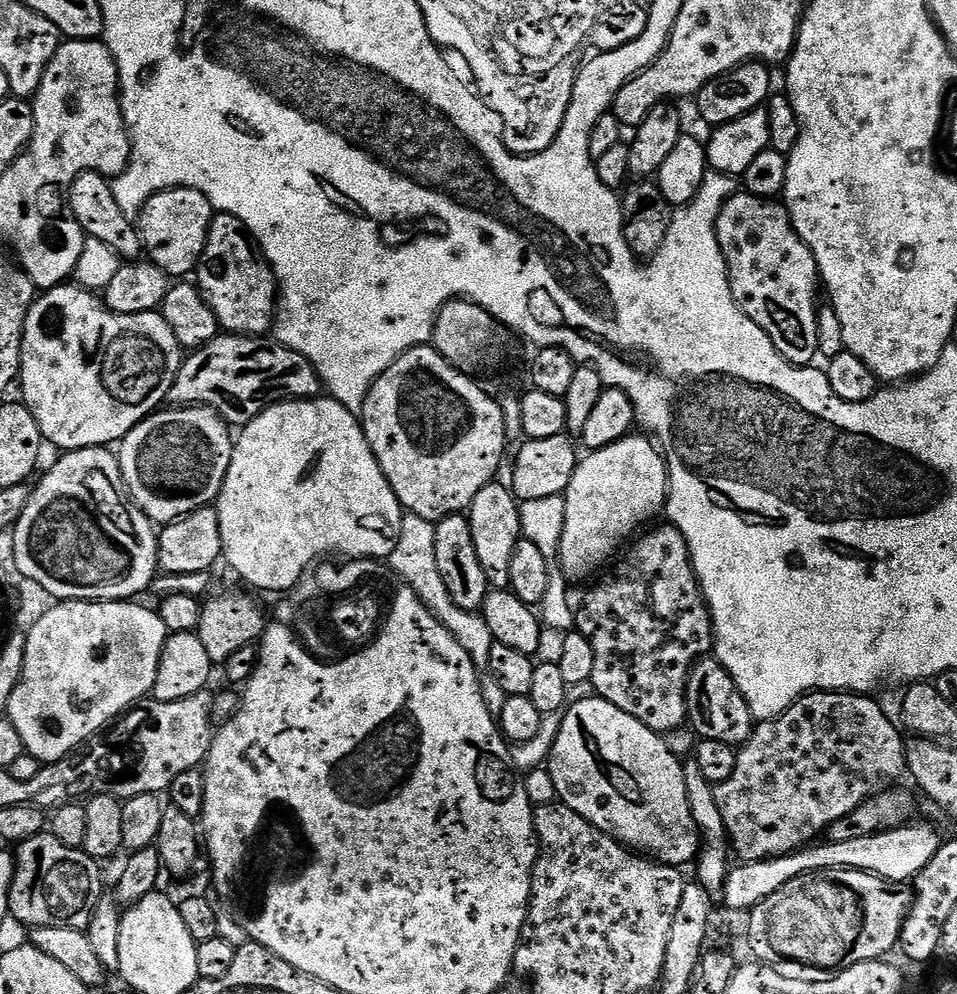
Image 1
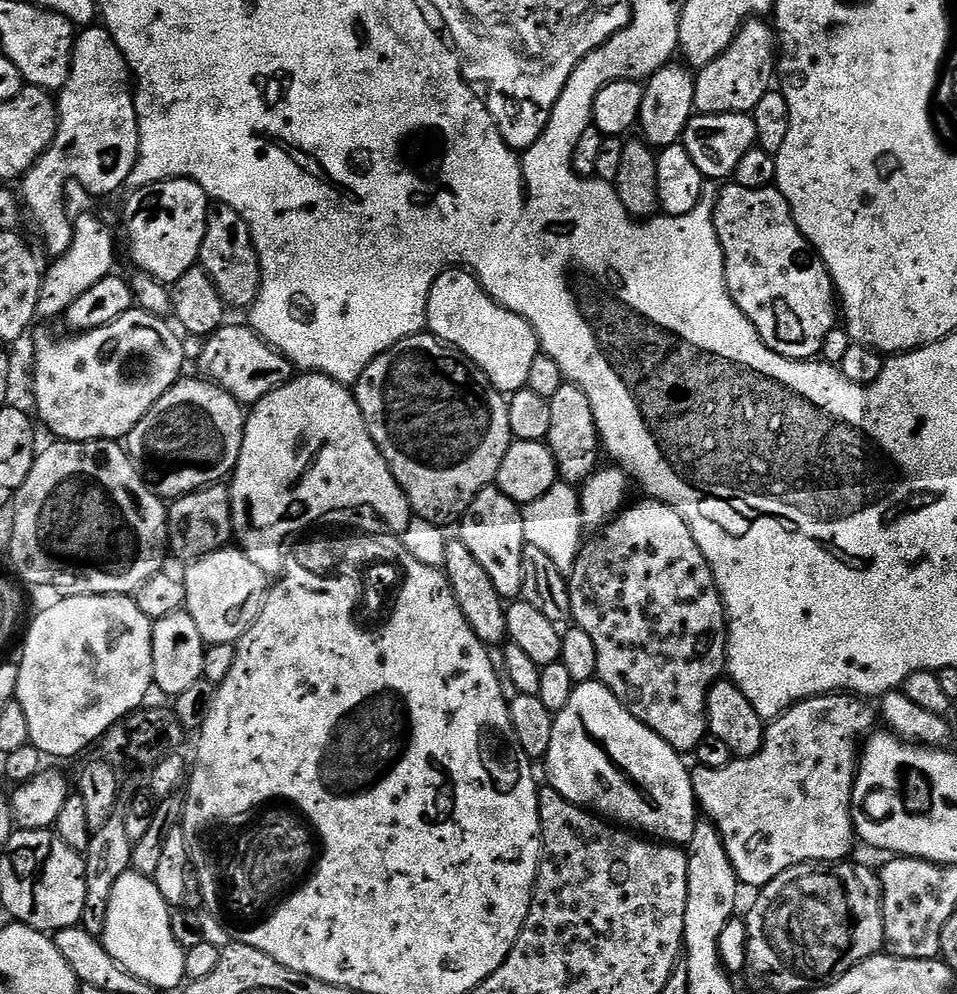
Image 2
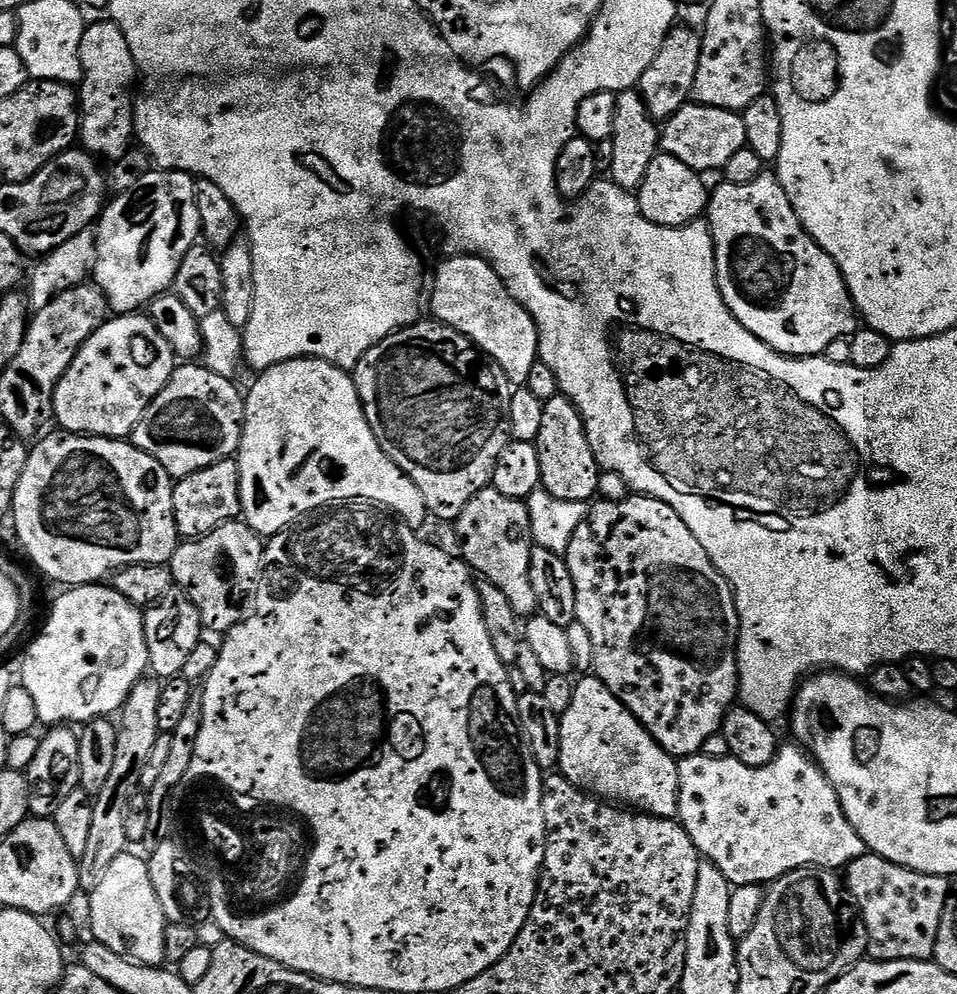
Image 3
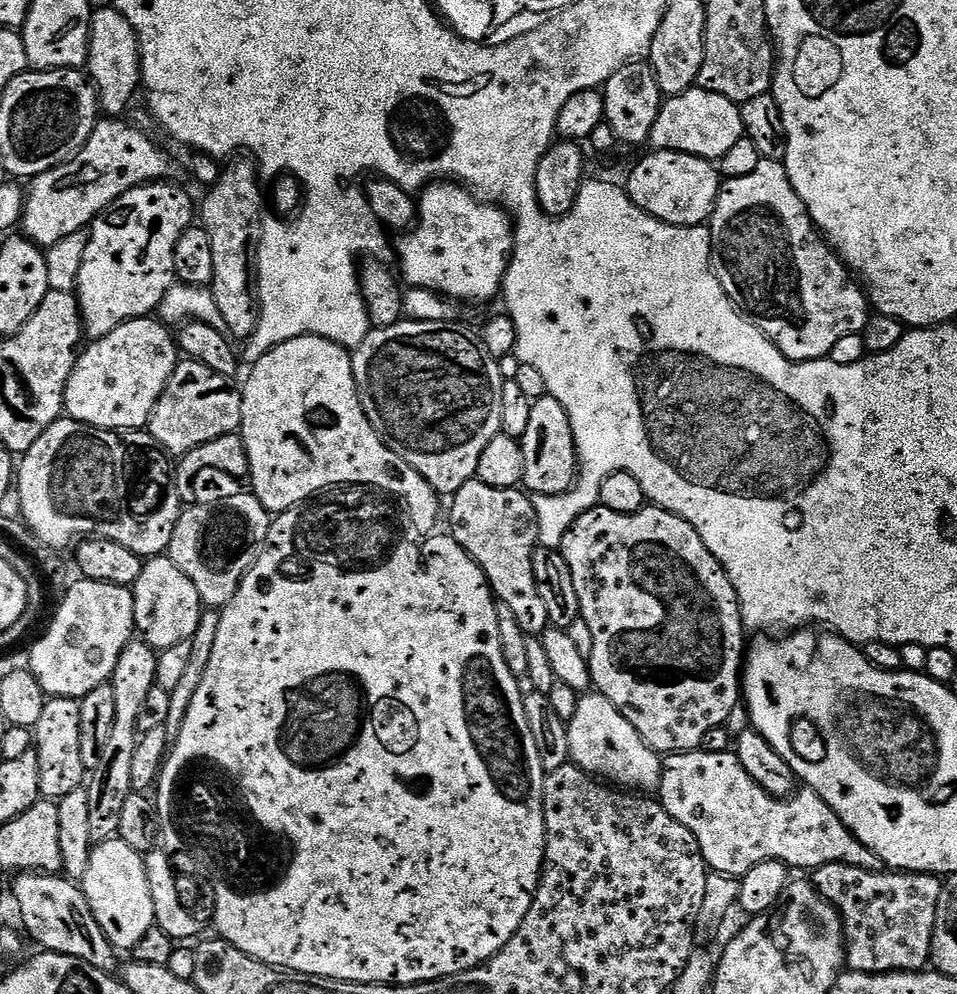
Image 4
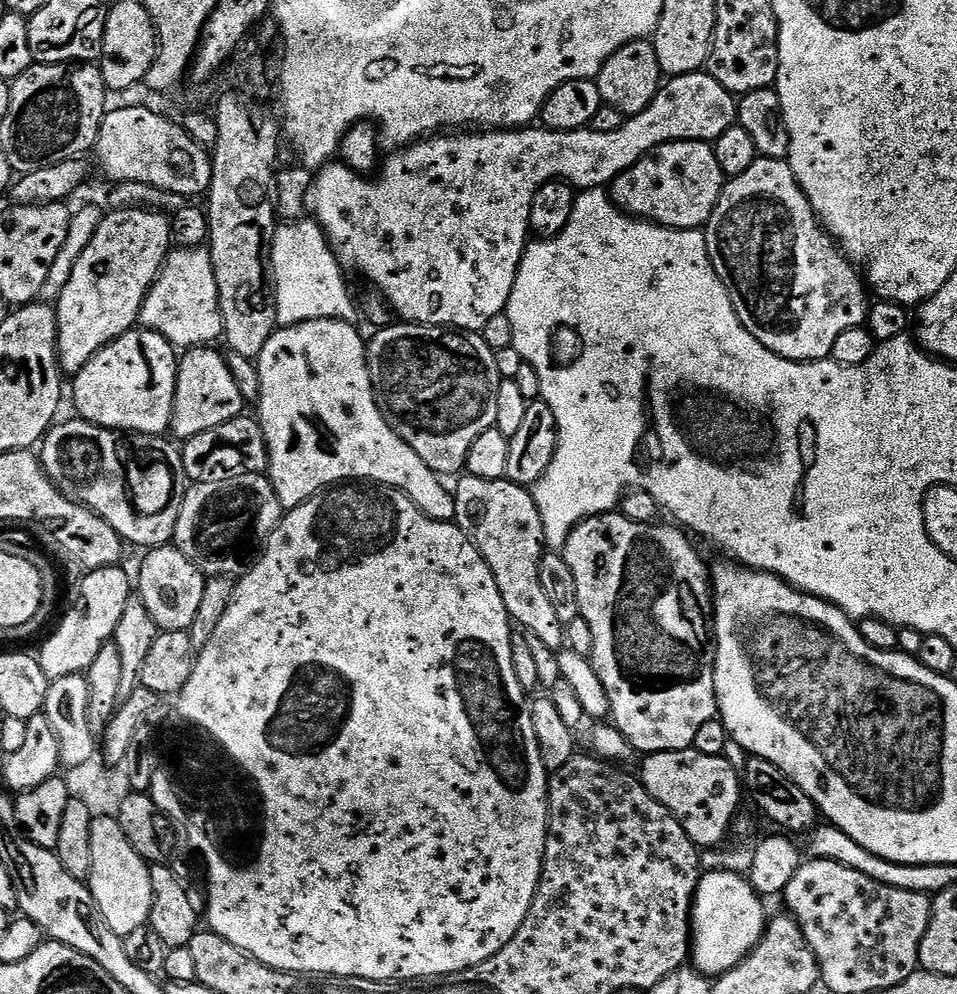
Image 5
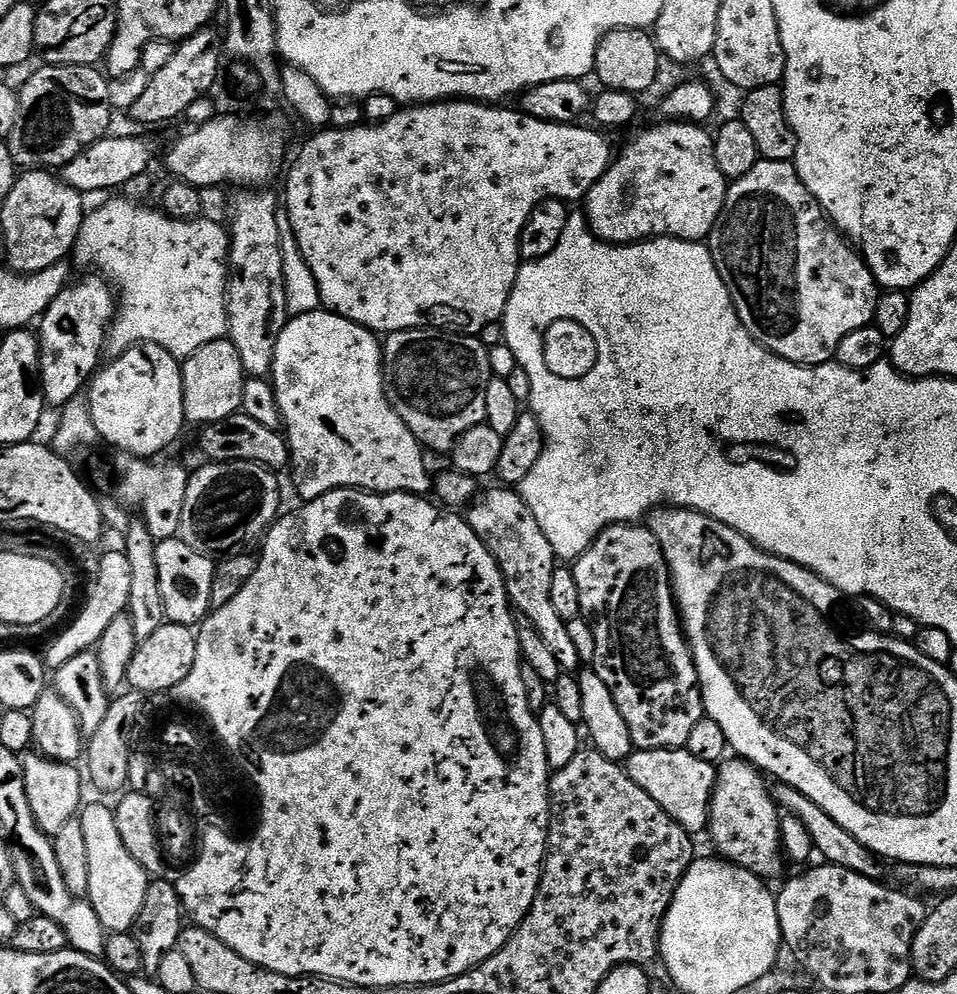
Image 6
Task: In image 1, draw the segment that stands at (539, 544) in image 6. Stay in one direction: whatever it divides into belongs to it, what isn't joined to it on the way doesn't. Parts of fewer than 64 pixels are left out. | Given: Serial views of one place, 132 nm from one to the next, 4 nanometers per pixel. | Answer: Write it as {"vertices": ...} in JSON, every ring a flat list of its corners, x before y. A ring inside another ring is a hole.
{"vertices":[[493,482,478,490,478,498,474,498,467,513,470,530,474,534,474,550,478,554,478,562,482,562,482,570,486,570,489,585,496,590,508,588,510,582,510,561,514,559,514,546,522,539,520,530,520,505,512,495,511,487]]}

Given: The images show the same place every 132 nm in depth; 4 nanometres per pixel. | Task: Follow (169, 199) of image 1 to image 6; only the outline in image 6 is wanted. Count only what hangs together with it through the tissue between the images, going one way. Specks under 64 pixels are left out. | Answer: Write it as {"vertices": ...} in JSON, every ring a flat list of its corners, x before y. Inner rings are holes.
{"vertices":[[88,274,85,280,69,283,50,302,50,306,38,321,38,339,40,342,40,388,44,391,44,403,63,409,64,405,77,399,85,391,86,385,96,375,101,367,102,359,106,352,108,330,116,318,118,296,113,285,105,277,99,274]]}

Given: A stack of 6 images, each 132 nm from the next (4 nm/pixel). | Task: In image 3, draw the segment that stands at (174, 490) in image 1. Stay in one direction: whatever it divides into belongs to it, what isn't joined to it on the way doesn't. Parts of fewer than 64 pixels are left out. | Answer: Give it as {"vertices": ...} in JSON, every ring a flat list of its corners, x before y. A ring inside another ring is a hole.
{"vertices":[[181,363,142,414,132,431,131,444,158,458,173,481,186,478,218,460,235,457,240,451,244,429,244,396,234,385,232,380,214,374,203,363]]}

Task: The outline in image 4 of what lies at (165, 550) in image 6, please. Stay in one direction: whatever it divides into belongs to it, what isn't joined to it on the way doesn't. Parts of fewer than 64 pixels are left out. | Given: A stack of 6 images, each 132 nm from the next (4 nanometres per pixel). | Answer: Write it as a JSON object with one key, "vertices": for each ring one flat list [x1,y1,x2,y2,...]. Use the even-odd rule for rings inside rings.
{"vertices":[[161,554,145,559,142,574,138,574,131,589,139,639,145,640,157,650,178,646,178,642,192,639,194,630,198,630,202,611,200,595,194,582,190,582,190,578,186,578,186,574,178,570,178,566,168,555]]}

